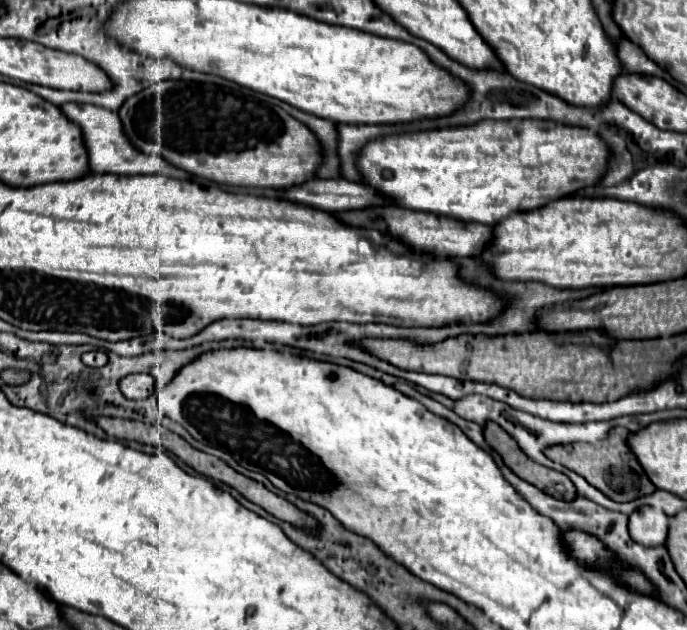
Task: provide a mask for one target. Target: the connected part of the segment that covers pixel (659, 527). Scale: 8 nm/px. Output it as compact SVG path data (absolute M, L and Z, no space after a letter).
M642 506L630 514L628 530L632 540L644 546L660 546L668 536L668 516L652 506Z

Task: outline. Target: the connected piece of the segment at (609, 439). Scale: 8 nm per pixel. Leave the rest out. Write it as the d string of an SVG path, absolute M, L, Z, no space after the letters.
M616 426L598 444L570 444L570 446L556 444L556 446L548 446L544 454L550 460L580 474L588 484L592 484L594 488L600 488L608 498L616 502L630 502L632 498L652 494L656 486L648 480L642 466L636 462L636 456L630 452L626 438L628 438L628 430L624 430L622 426Z

